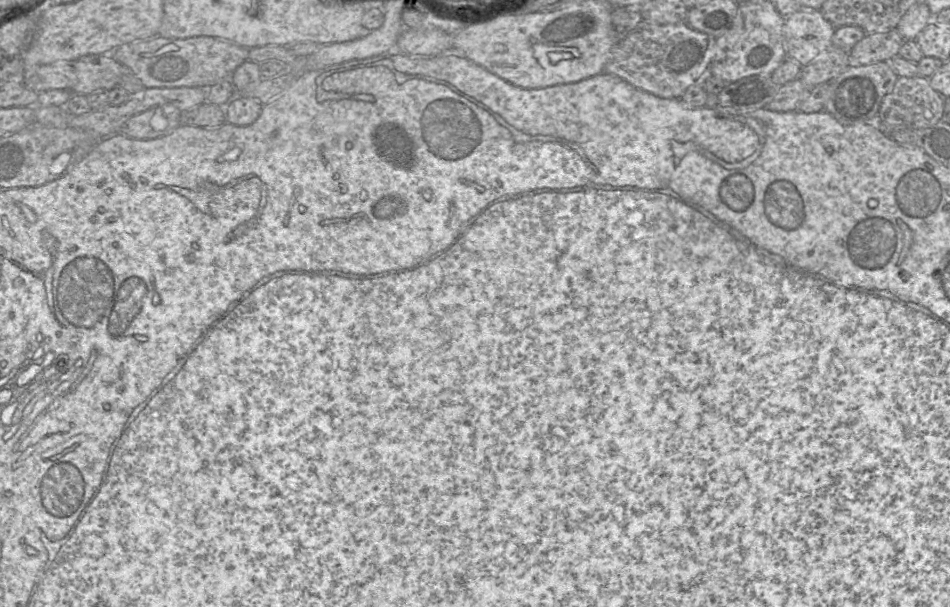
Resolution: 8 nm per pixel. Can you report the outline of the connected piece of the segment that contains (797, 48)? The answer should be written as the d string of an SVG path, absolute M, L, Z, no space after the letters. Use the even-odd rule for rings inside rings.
M801 8L785 17L784 37L787 58L791 58L801 67L811 63L823 51L831 47L835 27L824 18L820 10Z

